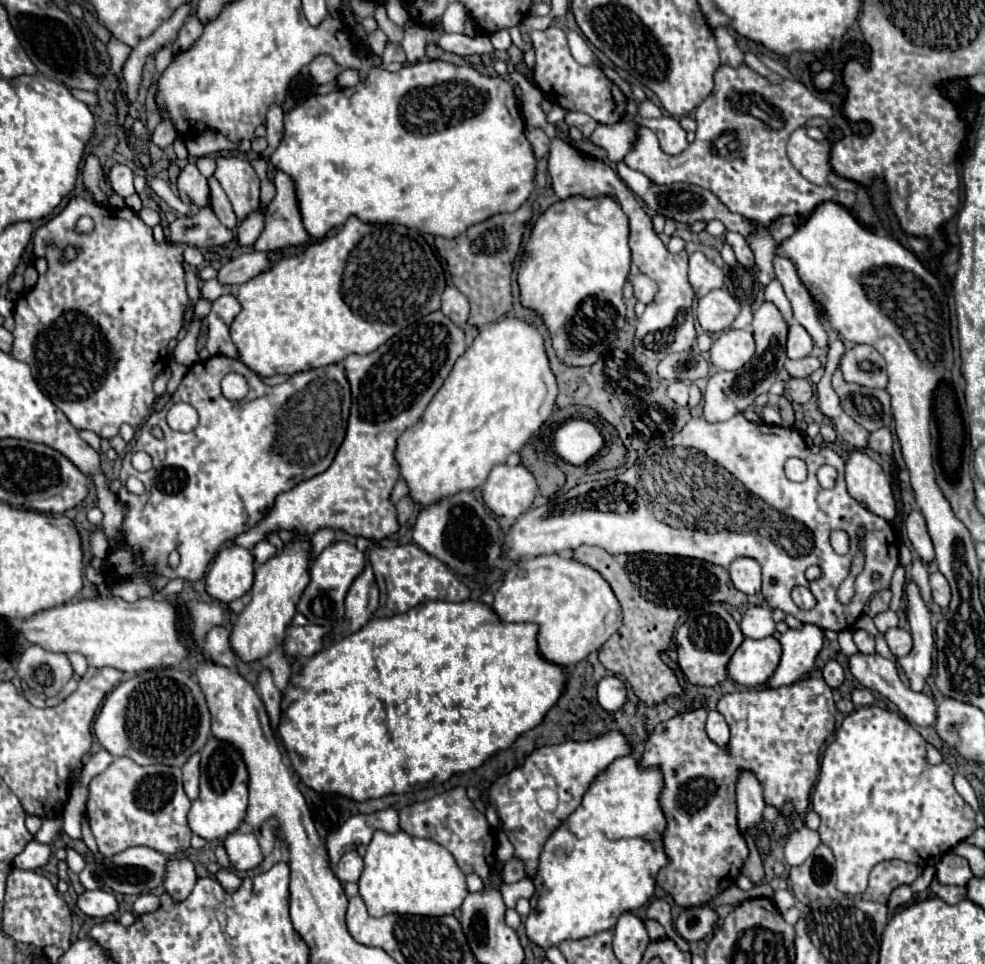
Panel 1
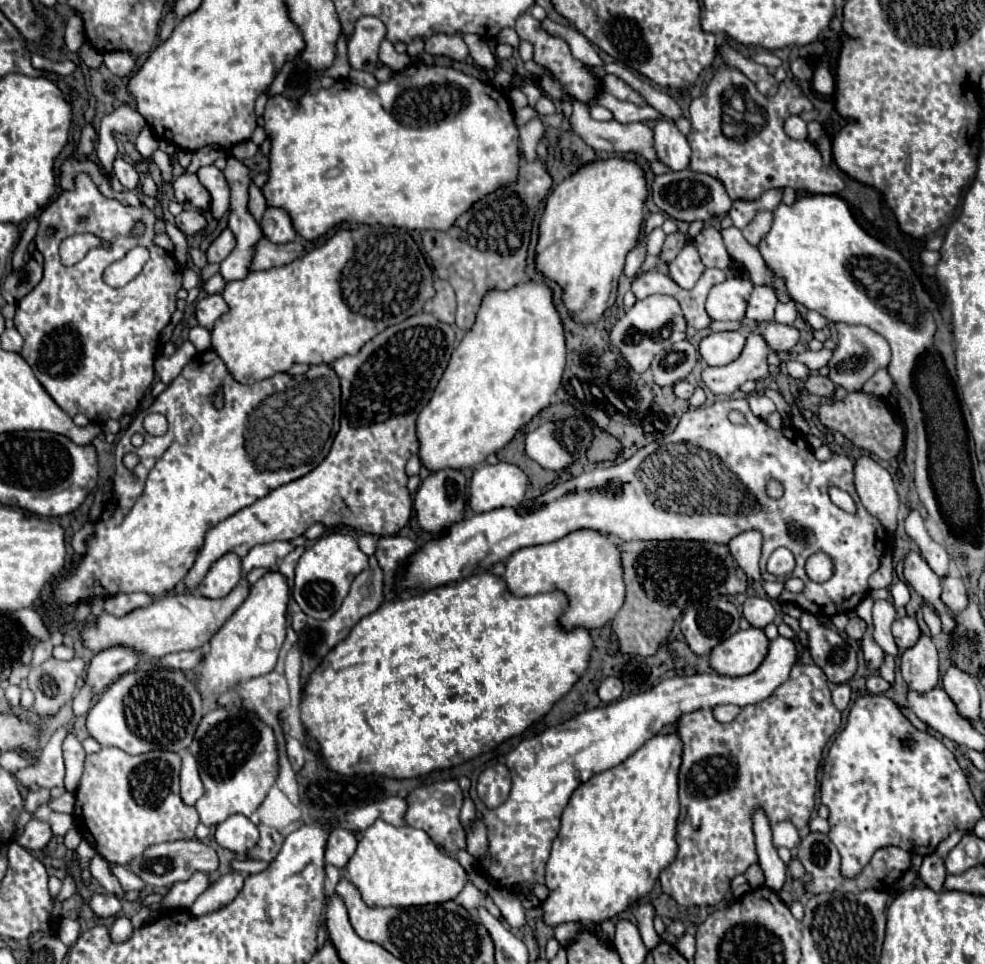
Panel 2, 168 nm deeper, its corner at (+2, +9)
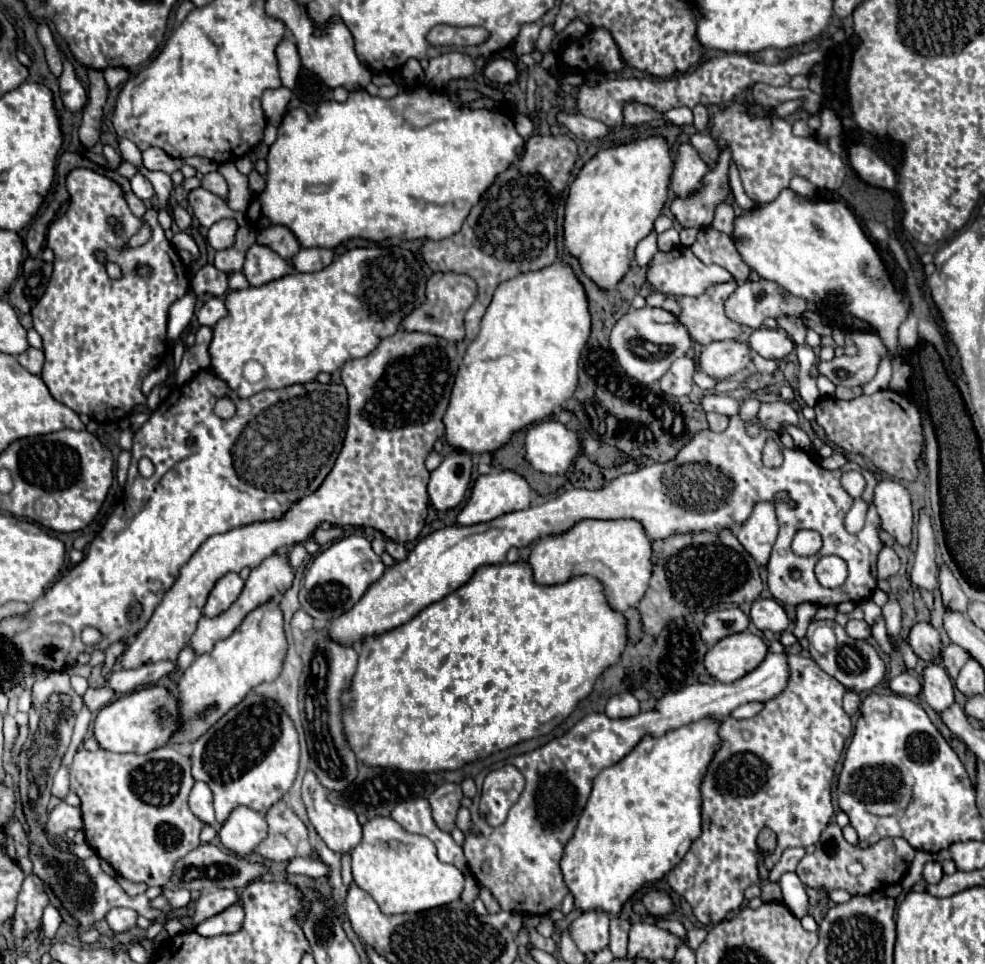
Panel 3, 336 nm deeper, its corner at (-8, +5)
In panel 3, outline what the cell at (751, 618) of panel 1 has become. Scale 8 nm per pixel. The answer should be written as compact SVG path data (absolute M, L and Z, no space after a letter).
M758 598L752 602L750 620L758 630L772 630L776 634L788 628L788 616L774 598Z

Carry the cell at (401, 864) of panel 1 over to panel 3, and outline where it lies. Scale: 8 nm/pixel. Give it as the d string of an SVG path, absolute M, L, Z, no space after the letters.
M372 818L364 826L364 836L358 848L352 850L352 874L354 882L366 890L374 902L380 906L384 914L404 914L404 912L422 912L428 908L436 908L442 904L450 904L460 898L464 890L464 874L452 866L452 864L442 864L436 856L436 846L420 834L410 834L406 832L398 822L390 818Z

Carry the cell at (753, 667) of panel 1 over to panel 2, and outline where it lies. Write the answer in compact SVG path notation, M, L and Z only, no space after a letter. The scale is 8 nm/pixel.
M760 628L738 630L728 640L716 644L708 664L720 676L746 676L754 672L768 652L768 638Z

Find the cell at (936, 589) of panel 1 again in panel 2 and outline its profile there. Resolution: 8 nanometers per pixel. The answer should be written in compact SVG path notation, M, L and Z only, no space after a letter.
M950 574L942 580L942 600L954 612L962 612L968 606L968 590L958 574Z

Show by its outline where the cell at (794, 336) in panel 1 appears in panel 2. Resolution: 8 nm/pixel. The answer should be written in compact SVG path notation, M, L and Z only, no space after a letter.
M768 322L760 328L760 334L764 336L764 342L768 344L768 348L772 348L774 352L788 352L796 346L798 342L798 330L794 326L786 326L786 324L778 324L778 322Z

